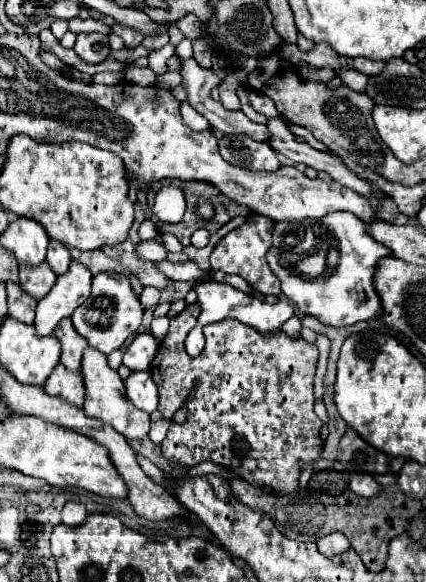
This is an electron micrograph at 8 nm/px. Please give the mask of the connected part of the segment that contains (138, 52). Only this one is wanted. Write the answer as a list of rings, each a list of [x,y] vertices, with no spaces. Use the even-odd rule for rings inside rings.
[[[141,44],[133,49],[127,49],[125,47],[120,51],[110,51],[109,57],[119,61],[129,60],[135,62],[140,57],[148,56],[149,53],[150,51]]]

